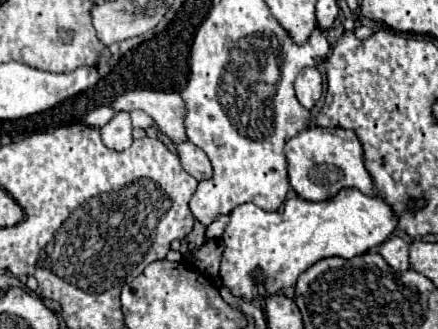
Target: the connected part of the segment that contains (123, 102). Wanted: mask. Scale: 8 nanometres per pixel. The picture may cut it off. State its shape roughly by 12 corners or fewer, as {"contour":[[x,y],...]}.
{"contour":[[131,90],[113,110],[143,110],[173,140],[185,142],[177,92]]}

